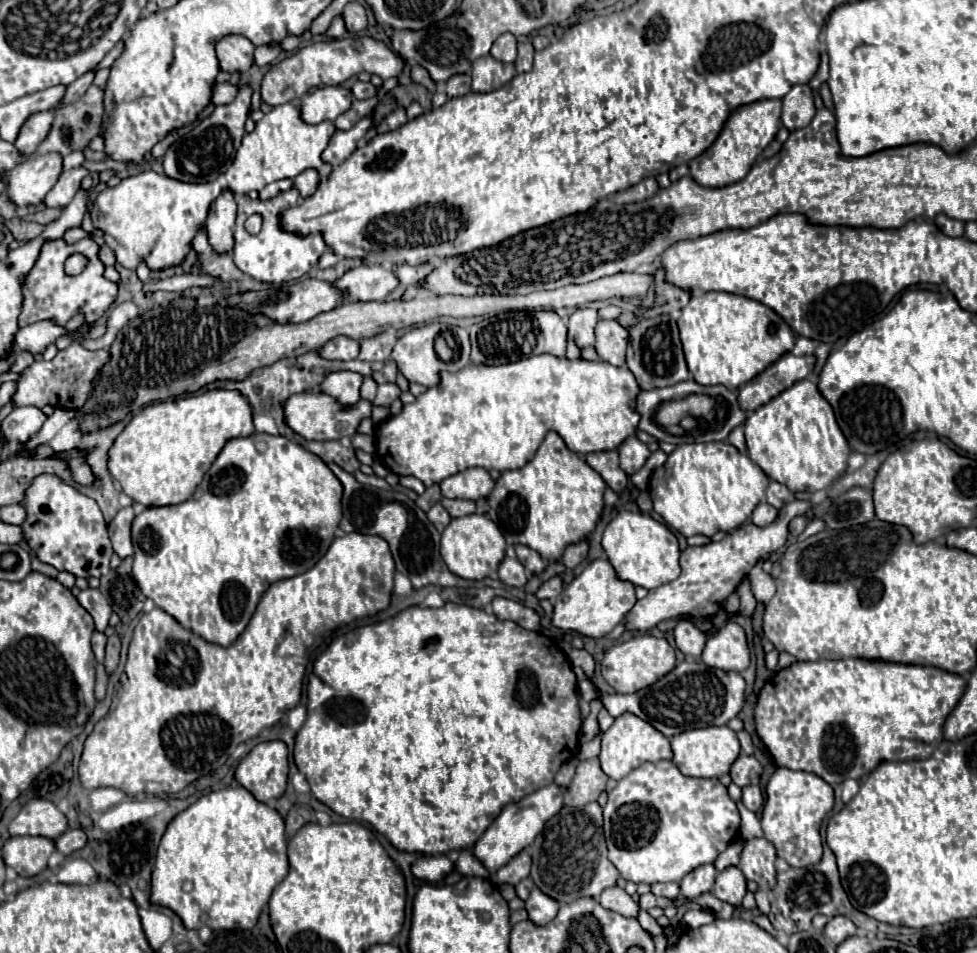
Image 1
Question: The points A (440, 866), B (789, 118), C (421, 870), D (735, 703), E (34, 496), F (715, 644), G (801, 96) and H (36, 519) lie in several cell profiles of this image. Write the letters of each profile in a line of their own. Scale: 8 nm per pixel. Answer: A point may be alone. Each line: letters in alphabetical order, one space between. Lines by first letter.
A C
B G
D
E H
F

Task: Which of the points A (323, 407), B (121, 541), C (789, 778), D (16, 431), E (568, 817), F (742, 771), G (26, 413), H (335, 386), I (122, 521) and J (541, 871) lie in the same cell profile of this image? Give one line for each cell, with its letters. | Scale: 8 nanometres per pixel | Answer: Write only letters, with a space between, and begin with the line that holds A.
A
B I
C
D G
E J
F
H

